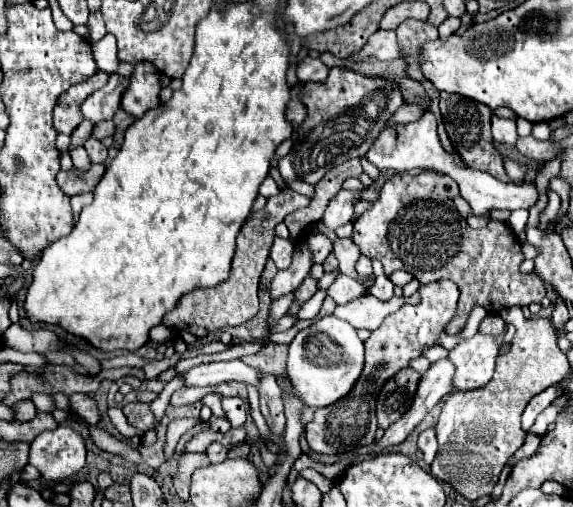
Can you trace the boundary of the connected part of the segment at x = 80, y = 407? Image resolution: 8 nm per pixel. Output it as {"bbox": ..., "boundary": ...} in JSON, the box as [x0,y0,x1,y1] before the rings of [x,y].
{"bbox":[69,393,101,423],"boundary":[[[73,393],[73,395],[69,397],[69,407],[71,407],[79,417],[83,417],[87,423],[97,423],[97,421],[101,419],[95,399],[91,399],[89,395]]]}

